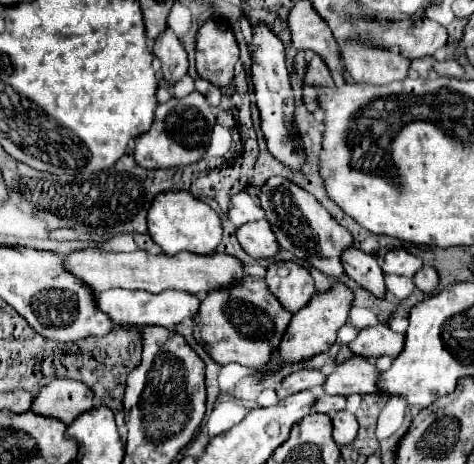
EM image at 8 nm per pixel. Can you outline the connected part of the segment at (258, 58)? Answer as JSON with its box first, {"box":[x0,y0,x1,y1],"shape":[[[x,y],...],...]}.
{"box":[249,23,307,171],"shape":[[[263,23],[253,27],[251,31],[253,31],[253,41],[249,43],[251,57],[253,57],[251,71],[253,71],[257,107],[261,113],[261,129],[263,129],[267,147],[277,161],[291,167],[293,171],[303,171],[307,157],[303,149],[299,147],[299,131],[295,129],[295,97],[291,91],[289,71],[285,65],[285,47],[279,41],[279,37],[271,29],[267,29]]]}

